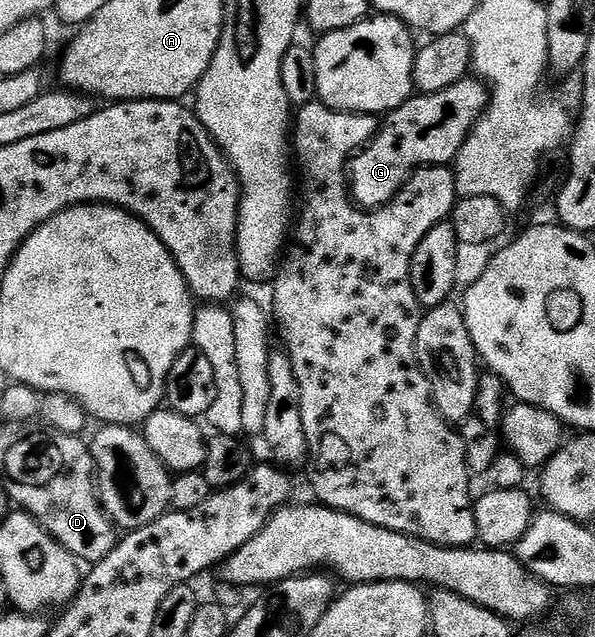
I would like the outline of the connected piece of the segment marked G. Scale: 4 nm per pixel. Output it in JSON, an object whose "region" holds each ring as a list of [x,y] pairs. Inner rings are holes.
{"region":[[[464,78],[437,93],[412,95],[401,107],[386,113],[382,117],[379,131],[350,161],[349,187],[352,200],[364,210],[382,208],[407,185],[408,178],[415,173],[416,168],[450,165],[471,131],[475,129],[476,122],[487,111],[488,99],[489,89],[484,81],[478,78]]]}

